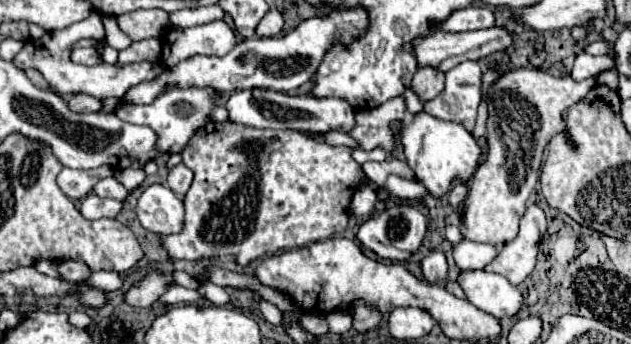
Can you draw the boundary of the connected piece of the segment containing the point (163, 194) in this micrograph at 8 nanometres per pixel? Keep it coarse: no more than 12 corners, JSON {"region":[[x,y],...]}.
{"region":[[154,183],[138,197],[144,229],[178,233],[184,203]]}

